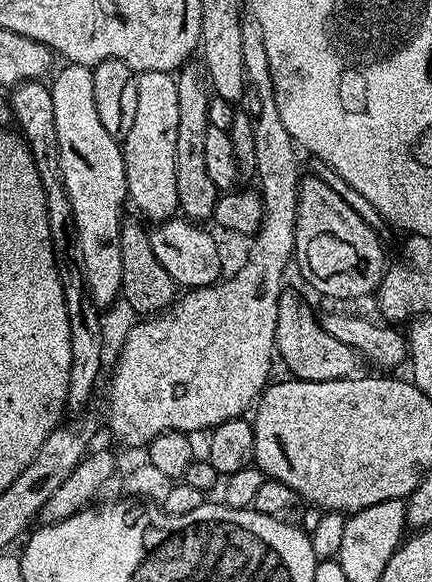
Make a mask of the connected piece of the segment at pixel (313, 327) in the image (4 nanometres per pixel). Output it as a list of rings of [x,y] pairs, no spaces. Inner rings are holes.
[[[285,289],[278,301],[278,325],[276,326],[276,355],[289,367],[291,374],[306,381],[334,381],[355,376],[362,364],[359,351],[342,345],[330,333],[326,333],[323,322],[311,306],[300,297],[299,293]]]

